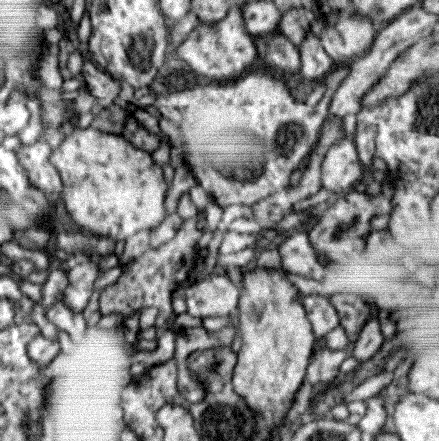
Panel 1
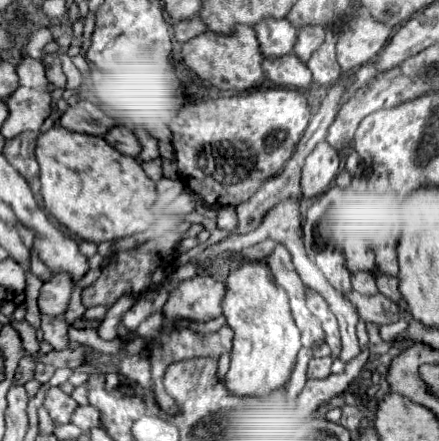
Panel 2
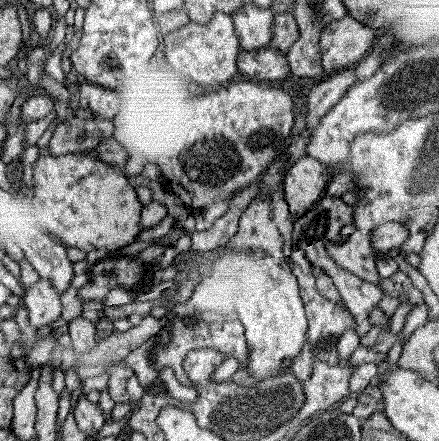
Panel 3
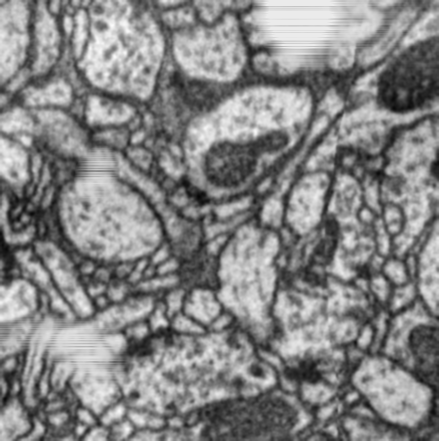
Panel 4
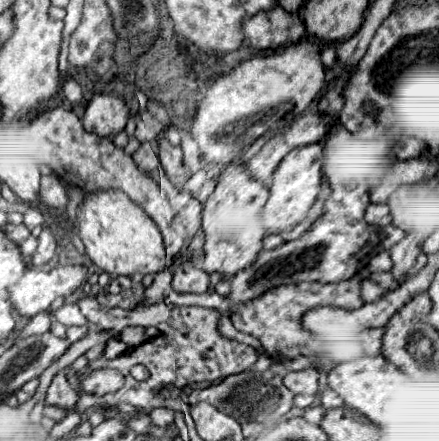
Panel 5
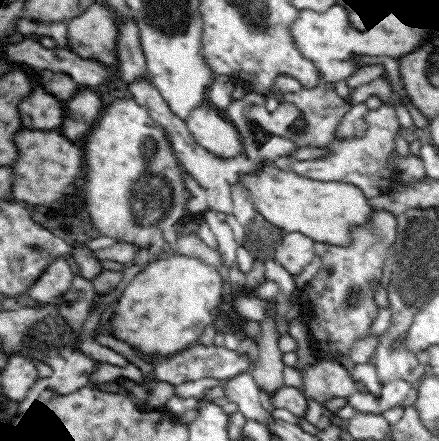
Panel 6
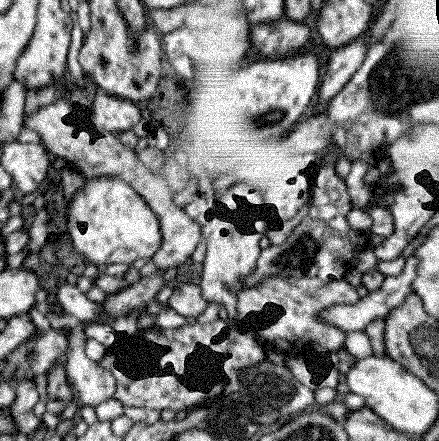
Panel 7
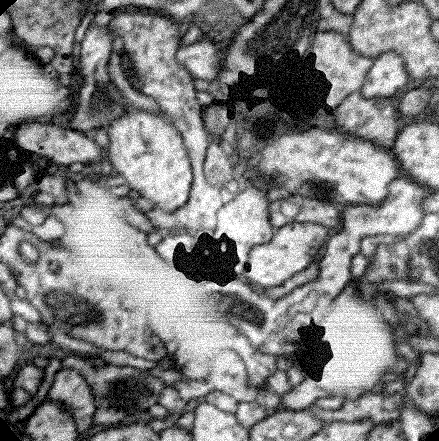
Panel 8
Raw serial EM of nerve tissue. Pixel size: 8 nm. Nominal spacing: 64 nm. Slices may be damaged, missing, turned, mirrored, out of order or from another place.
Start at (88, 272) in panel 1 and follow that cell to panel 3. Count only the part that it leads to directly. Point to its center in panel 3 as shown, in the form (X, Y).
(45, 306)

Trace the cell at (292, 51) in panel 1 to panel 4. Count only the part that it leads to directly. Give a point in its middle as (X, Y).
(280, 63)

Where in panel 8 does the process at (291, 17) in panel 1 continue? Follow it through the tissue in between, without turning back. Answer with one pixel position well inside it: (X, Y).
(413, 104)

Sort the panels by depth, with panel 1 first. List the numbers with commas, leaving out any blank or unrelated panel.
1, 2, 3, 6, 4, 7, 5, 8

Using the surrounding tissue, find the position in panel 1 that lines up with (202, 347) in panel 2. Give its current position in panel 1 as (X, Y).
(213, 340)

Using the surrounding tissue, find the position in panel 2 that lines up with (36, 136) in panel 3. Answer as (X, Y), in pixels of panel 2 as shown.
(44, 116)

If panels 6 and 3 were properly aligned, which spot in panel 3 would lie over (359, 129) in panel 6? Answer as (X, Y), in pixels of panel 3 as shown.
(357, 301)

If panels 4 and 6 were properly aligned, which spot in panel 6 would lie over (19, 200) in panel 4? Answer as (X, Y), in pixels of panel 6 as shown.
(121, 376)

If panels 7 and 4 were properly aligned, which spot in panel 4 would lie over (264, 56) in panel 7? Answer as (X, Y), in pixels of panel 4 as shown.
(257, 76)

